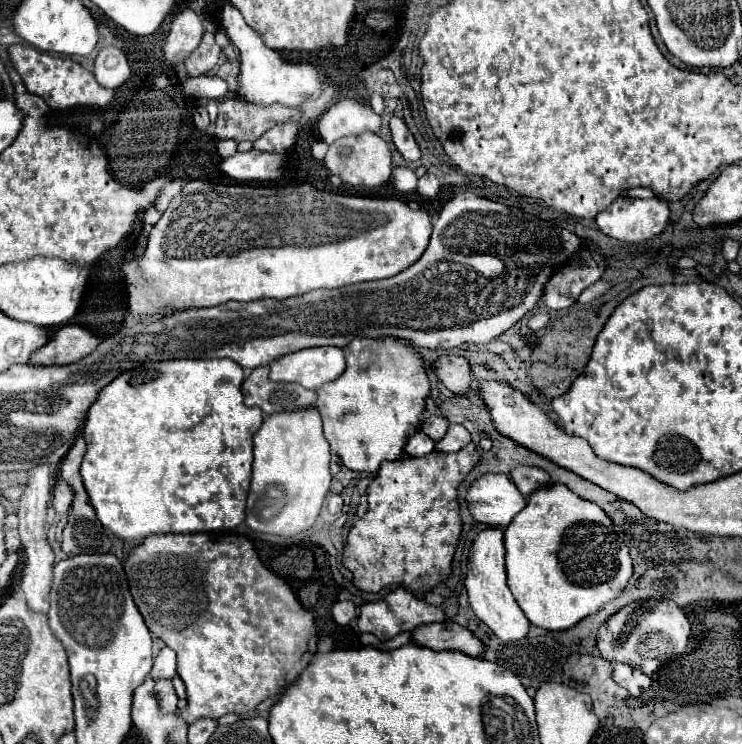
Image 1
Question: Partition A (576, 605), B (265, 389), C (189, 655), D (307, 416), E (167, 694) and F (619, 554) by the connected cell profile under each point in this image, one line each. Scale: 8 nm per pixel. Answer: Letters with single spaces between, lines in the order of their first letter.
A F
B
C
D
E

